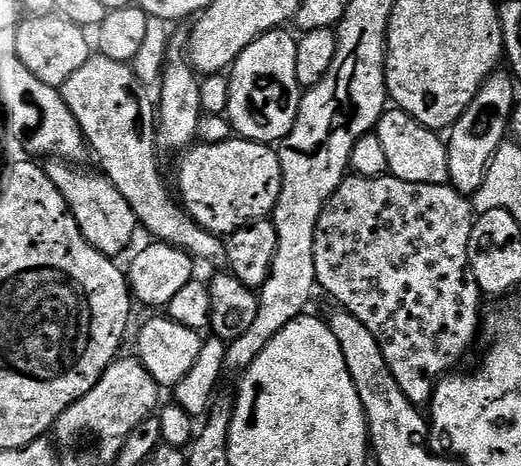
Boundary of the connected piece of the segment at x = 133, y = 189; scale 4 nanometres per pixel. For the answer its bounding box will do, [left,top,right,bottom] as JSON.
[60,53,226,263]

